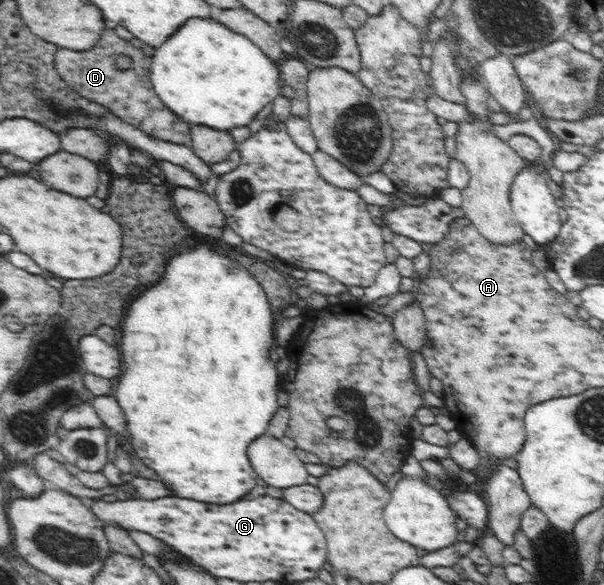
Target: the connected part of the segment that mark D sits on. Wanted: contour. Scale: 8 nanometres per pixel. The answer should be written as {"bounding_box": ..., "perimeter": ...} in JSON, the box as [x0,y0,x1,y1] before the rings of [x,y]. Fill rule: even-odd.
{"bounding_box":[54,27,191,147],"perimeter":[[[104,27],[95,47],[90,50],[75,51],[59,47],[55,54],[54,67],[67,86],[81,96],[109,108],[123,122],[138,127],[156,139],[191,147],[190,124],[175,116],[153,90],[149,77],[151,63],[152,58],[145,56],[139,48],[121,39],[115,30]],[[119,55],[127,55],[133,60],[130,69],[116,67],[115,58]]]}

